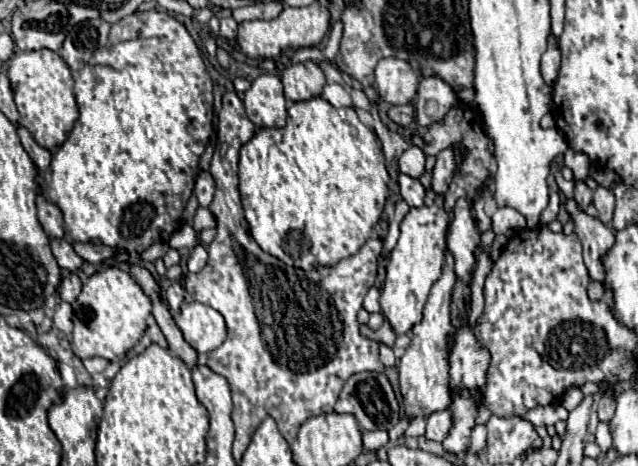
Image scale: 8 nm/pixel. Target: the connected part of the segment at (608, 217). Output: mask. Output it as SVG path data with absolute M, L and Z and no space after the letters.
M598 187L594 191L594 207L598 209L598 219L610 227L612 223L612 215L614 215L614 195L610 189L606 187Z

